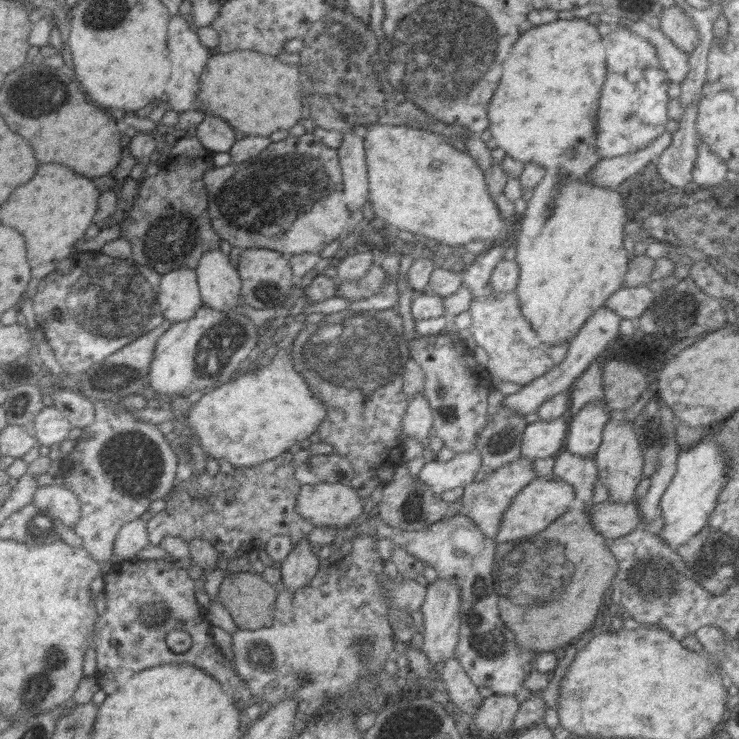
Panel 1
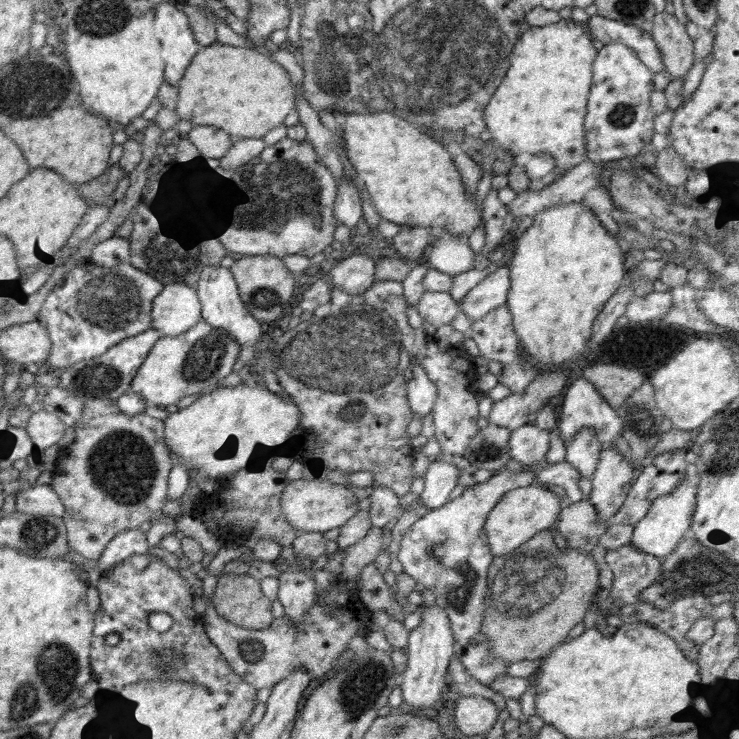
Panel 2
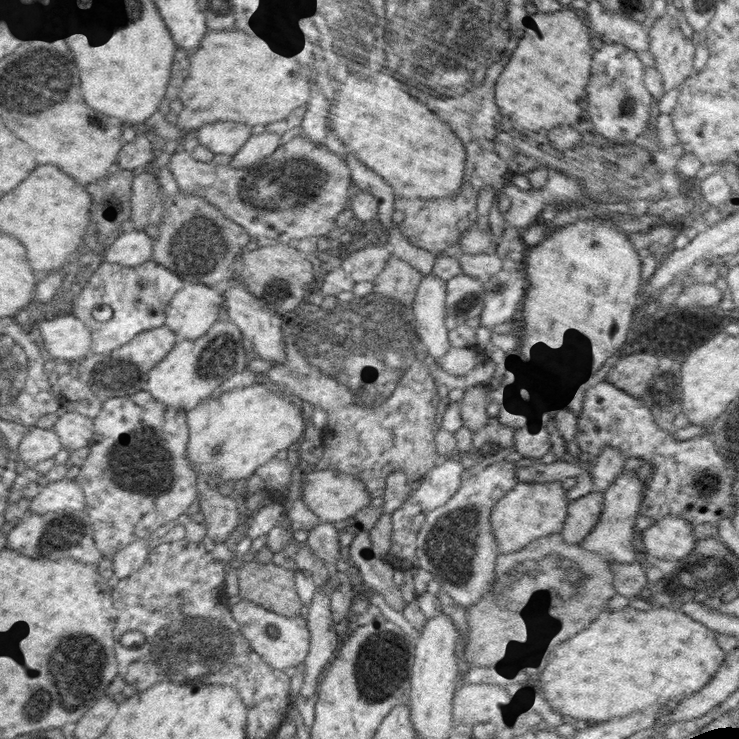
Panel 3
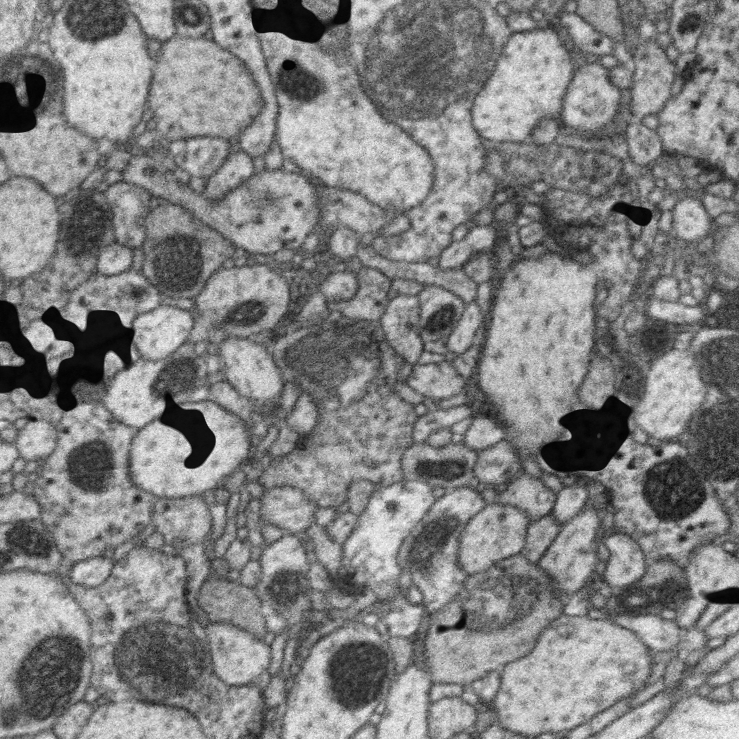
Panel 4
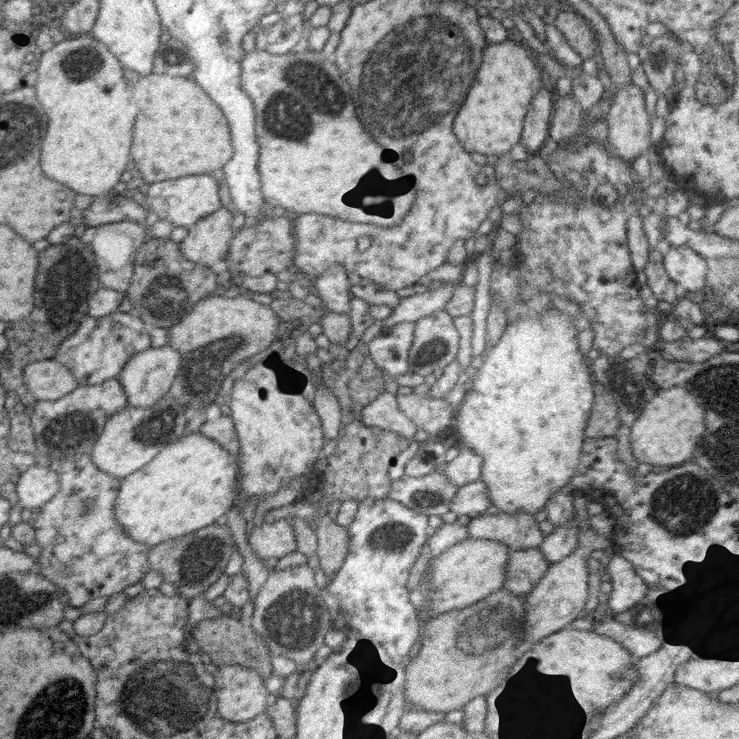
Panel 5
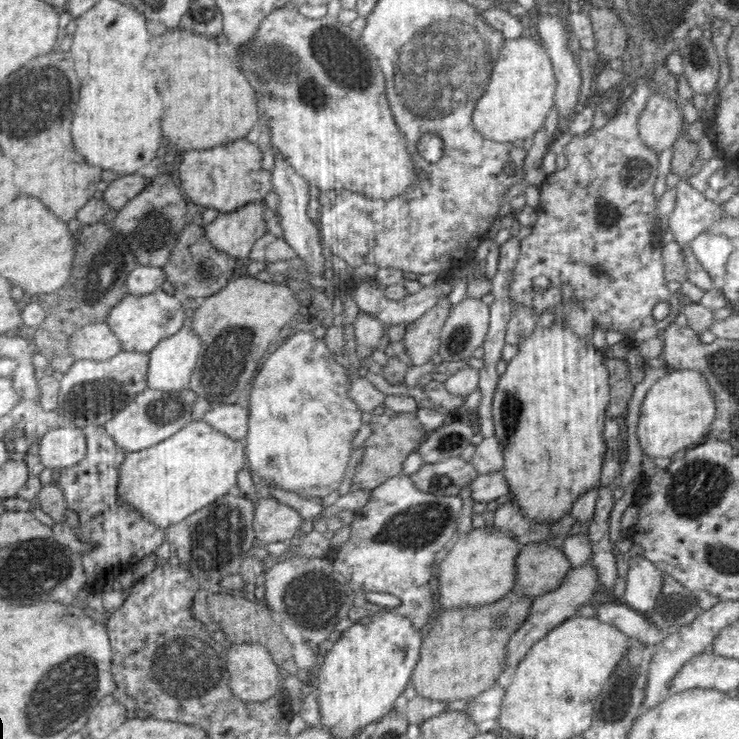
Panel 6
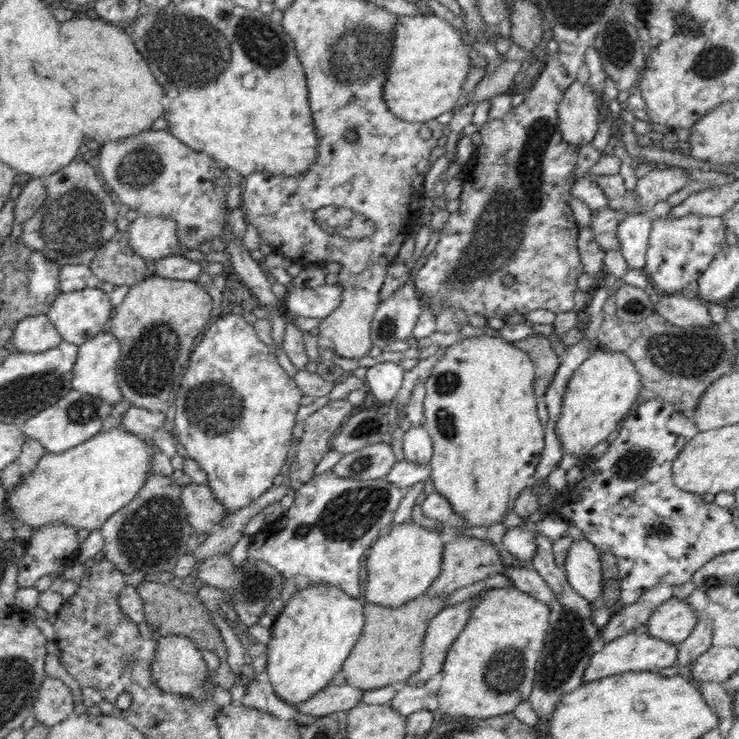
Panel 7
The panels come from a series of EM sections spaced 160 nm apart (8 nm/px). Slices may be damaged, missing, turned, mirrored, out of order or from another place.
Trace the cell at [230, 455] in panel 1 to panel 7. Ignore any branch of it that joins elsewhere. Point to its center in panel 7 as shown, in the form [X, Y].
[83, 487]

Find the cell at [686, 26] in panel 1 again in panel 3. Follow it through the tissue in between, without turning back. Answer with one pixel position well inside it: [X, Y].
[673, 56]

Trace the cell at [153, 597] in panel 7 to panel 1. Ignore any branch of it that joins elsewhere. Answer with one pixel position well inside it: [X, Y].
[252, 602]

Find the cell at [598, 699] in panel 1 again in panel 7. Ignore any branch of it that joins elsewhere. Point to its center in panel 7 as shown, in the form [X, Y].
[491, 668]

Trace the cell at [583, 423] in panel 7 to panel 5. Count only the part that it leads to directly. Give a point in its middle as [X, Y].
[665, 435]

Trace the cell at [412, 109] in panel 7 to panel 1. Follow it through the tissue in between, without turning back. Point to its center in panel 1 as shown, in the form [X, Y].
[571, 256]

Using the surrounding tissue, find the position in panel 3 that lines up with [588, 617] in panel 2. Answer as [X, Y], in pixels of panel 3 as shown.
[625, 604]

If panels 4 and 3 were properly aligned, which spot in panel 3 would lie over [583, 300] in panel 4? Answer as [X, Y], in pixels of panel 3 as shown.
[614, 289]

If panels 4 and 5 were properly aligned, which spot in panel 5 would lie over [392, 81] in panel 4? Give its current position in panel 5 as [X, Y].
[388, 102]

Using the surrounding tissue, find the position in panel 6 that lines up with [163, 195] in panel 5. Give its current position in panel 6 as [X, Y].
[204, 165]

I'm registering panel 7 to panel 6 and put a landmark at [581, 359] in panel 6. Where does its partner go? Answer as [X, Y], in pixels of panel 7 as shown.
[515, 337]

